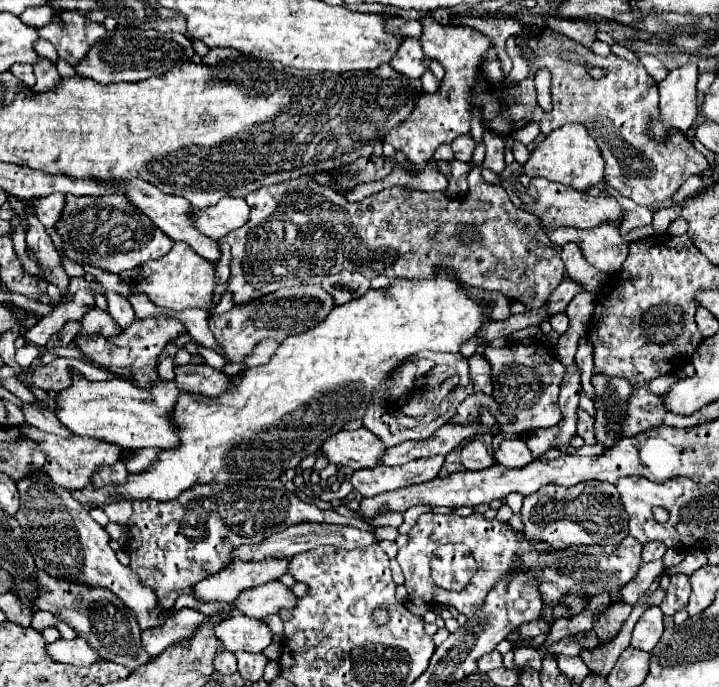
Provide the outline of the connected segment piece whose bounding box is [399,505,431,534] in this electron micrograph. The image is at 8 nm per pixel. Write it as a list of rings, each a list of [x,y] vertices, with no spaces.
[[[418,505],[410,507],[404,514],[404,521],[399,527],[400,534],[408,534],[422,513],[431,512],[430,506]]]

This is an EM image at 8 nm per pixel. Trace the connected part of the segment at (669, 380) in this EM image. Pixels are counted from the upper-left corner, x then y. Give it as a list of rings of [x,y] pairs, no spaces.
[[[668,373],[668,375],[664,375],[664,377],[656,377],[656,379],[650,381],[650,391],[658,393],[658,395],[664,395],[676,379],[678,379],[676,373]]]

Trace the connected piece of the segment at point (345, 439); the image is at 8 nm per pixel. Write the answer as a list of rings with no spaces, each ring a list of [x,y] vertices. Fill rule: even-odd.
[[[360,427],[358,431],[340,431],[334,437],[328,437],[320,449],[320,455],[334,465],[344,465],[358,471],[378,465],[384,449],[384,443],[378,441],[372,431]]]

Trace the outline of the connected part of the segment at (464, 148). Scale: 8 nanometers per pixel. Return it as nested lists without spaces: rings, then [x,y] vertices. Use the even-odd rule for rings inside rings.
[[[462,135],[462,137],[458,137],[454,143],[452,143],[452,151],[454,151],[454,159],[458,159],[458,161],[470,161],[472,159],[472,151],[474,151],[474,147],[476,147],[476,143],[474,143],[474,139],[470,137],[470,135]]]

